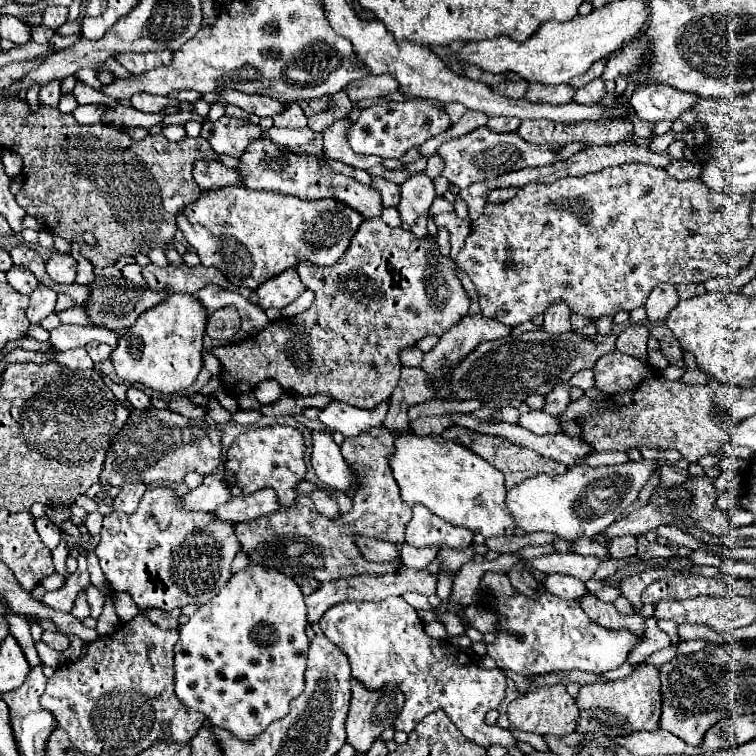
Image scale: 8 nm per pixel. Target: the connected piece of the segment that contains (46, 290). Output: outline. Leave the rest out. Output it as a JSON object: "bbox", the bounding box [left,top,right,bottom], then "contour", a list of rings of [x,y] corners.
{"bbox":[26,283,56,323],"contour":[[[38,283],[38,287],[30,293],[30,307],[26,309],[26,317],[30,319],[30,323],[40,323],[44,317],[54,313],[54,305],[56,293],[44,283]]]}

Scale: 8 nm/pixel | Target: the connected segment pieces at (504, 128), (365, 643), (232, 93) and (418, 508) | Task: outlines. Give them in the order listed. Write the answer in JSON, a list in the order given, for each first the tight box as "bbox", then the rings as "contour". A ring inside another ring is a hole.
[{"bbox":[486,117,520,133],"contour":[[[490,117],[486,125],[488,125],[488,129],[492,129],[496,133],[512,133],[518,129],[520,119],[516,119],[516,117]]]},{"bbox":[318,599,516,747],"contour":[[[404,599],[352,605],[340,603],[322,615],[318,625],[332,643],[344,649],[352,665],[352,675],[368,689],[380,689],[394,681],[400,685],[410,711],[402,711],[396,717],[396,731],[410,733],[424,719],[424,715],[442,709],[466,739],[482,747],[490,747],[494,743],[504,747],[516,745],[516,739],[508,731],[484,723],[484,715],[490,709],[498,709],[504,699],[506,677],[472,677],[478,665],[448,641],[428,637],[416,609]]]},{"bbox":[218,89,284,117],"contour":[[[218,89],[218,95],[226,99],[226,103],[242,107],[246,113],[256,113],[258,117],[274,117],[284,109],[278,101],[266,97],[266,95],[250,95],[250,93],[240,93],[236,89]]]},{"bbox":[406,505,474,551],"contour":[[[414,505],[414,517],[406,525],[406,543],[412,547],[438,547],[462,551],[464,547],[472,545],[472,539],[474,533],[470,529],[446,523],[422,505]]]}]

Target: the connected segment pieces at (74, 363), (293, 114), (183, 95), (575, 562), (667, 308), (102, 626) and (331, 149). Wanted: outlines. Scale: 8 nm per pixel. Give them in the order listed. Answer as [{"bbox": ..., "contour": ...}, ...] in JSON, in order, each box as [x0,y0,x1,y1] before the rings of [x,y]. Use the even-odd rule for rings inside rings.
[{"bbox":[52,349,94,371],"contour":[[[52,349],[52,355],[54,355],[52,361],[56,365],[64,365],[72,371],[76,371],[76,369],[94,369],[94,361],[86,353],[86,349],[70,349],[70,351]]]},{"bbox":[274,101,306,127],"contour":[[[292,101],[292,105],[288,105],[288,109],[274,119],[274,127],[306,127],[306,115],[300,105]]]},{"bbox":[168,91,202,103],"contour":[[[174,91],[168,95],[168,99],[172,101],[188,101],[188,103],[196,103],[202,97],[202,93],[196,91]]]},{"bbox":[528,553,600,581],"contour":[[[552,553],[552,555],[544,555],[538,559],[528,561],[530,567],[538,569],[540,573],[564,573],[564,575],[572,575],[580,581],[590,581],[600,565],[600,559],[594,555],[578,555],[578,553]]]},{"bbox":[646,283,680,321],"contour":[[[670,283],[658,285],[656,289],[652,289],[652,293],[648,295],[646,301],[646,313],[650,321],[664,321],[668,317],[668,313],[676,307],[676,303],[680,301],[676,287]]]},{"bbox":[96,595,120,635],"contour":[[[108,595],[108,597],[106,597],[104,611],[102,611],[102,615],[98,617],[98,627],[96,627],[96,629],[98,629],[100,635],[110,635],[118,625],[120,625],[120,619],[118,619],[118,615],[116,615],[116,611],[114,611],[112,597]]]},{"bbox":[322,117,382,169],"contour":[[[344,117],[334,121],[322,135],[324,135],[324,155],[328,153],[330,159],[334,161],[342,161],[350,167],[362,167],[362,169],[370,169],[374,165],[382,165],[382,159],[376,155],[370,155],[368,159],[364,159],[364,155],[360,153],[352,153],[352,147],[348,145],[348,137],[344,137],[344,133],[348,133],[348,129],[352,127],[352,119]]]}]

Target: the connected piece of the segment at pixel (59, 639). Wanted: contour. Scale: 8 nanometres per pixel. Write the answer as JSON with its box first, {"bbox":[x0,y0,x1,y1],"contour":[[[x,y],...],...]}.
{"bbox":[42,631,70,651],"contour":[[[44,631],[44,633],[42,633],[42,641],[44,641],[48,647],[56,649],[56,651],[64,651],[64,649],[70,647],[70,639],[68,639],[66,635],[58,633],[58,631]]]}

